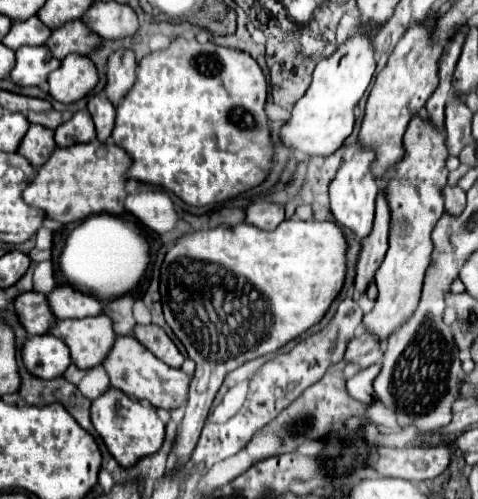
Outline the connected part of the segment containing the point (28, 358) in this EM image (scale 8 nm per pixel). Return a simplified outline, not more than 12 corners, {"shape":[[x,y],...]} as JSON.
{"shape":[[31,336],[23,364],[37,378],[57,378],[71,364],[55,336]]}

